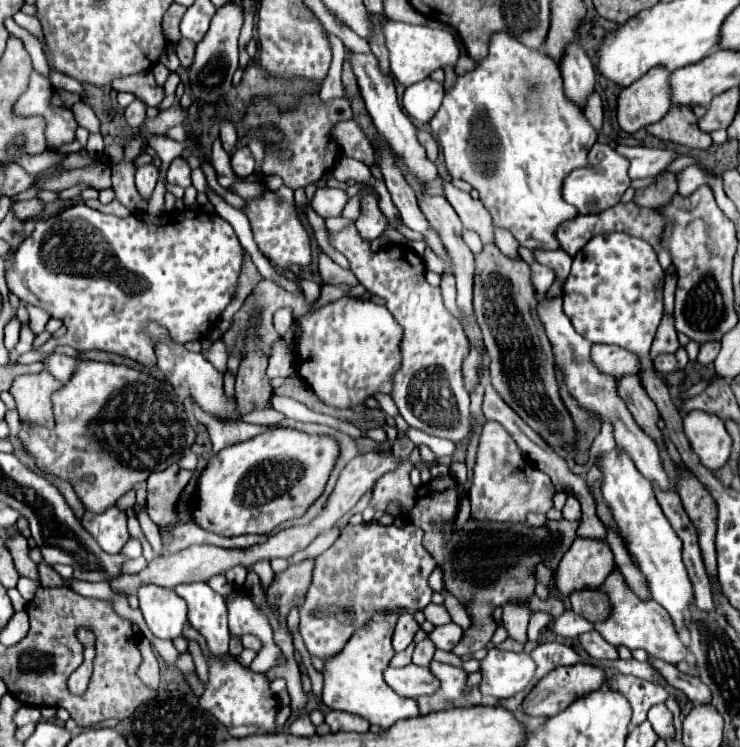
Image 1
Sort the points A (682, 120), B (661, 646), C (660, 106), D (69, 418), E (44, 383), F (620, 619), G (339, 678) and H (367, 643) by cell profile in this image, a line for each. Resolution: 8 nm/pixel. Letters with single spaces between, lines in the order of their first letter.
A
B F
C
D
E
G H

